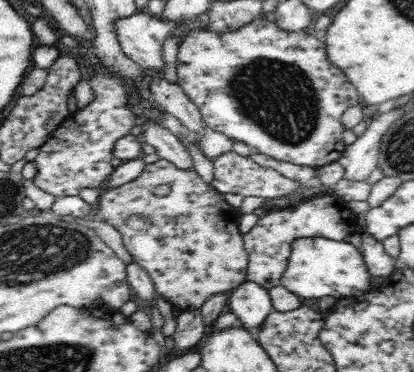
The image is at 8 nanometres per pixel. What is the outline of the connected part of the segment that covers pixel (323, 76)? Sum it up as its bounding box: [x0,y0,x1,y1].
[176,16,360,168]

